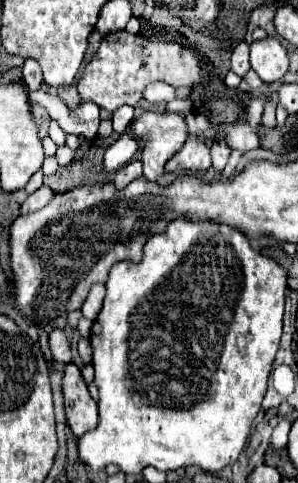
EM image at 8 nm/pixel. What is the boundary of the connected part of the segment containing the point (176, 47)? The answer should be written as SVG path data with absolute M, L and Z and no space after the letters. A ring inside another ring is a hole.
M119 30L103 38L97 54L85 66L77 88L83 100L91 100L99 104L103 110L115 112L123 104L135 106L143 96L143 88L157 80L167 82L173 88L197 86L201 82L201 68L199 68L197 52L177 42L149 40L141 34L133 36L125 30Z

